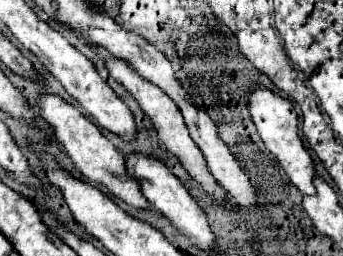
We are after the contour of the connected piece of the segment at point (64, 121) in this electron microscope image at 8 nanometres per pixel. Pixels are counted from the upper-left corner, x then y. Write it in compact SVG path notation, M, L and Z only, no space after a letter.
M42 94L38 100L38 108L42 112L42 118L54 126L56 138L62 142L62 146L64 146L66 154L72 158L74 166L86 178L90 178L98 184L104 184L110 194L114 194L116 198L120 198L122 202L126 202L132 208L152 210L152 204L146 200L146 196L140 190L140 182L126 172L126 158L110 144L110 140L98 130L98 126L92 124L76 106L66 104L60 96Z

